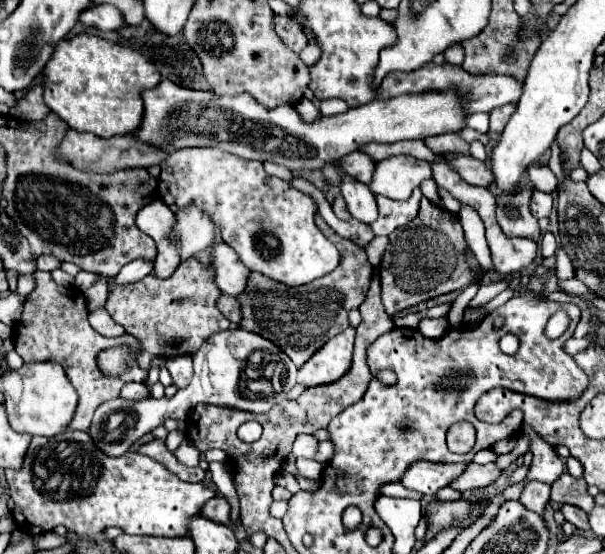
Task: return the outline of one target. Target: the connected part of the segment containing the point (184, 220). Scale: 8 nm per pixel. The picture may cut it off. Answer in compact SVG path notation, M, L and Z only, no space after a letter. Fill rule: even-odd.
M183 207L175 213L175 225L171 233L171 241L179 241L181 259L189 259L215 243L217 225L213 219L199 211L199 207Z

